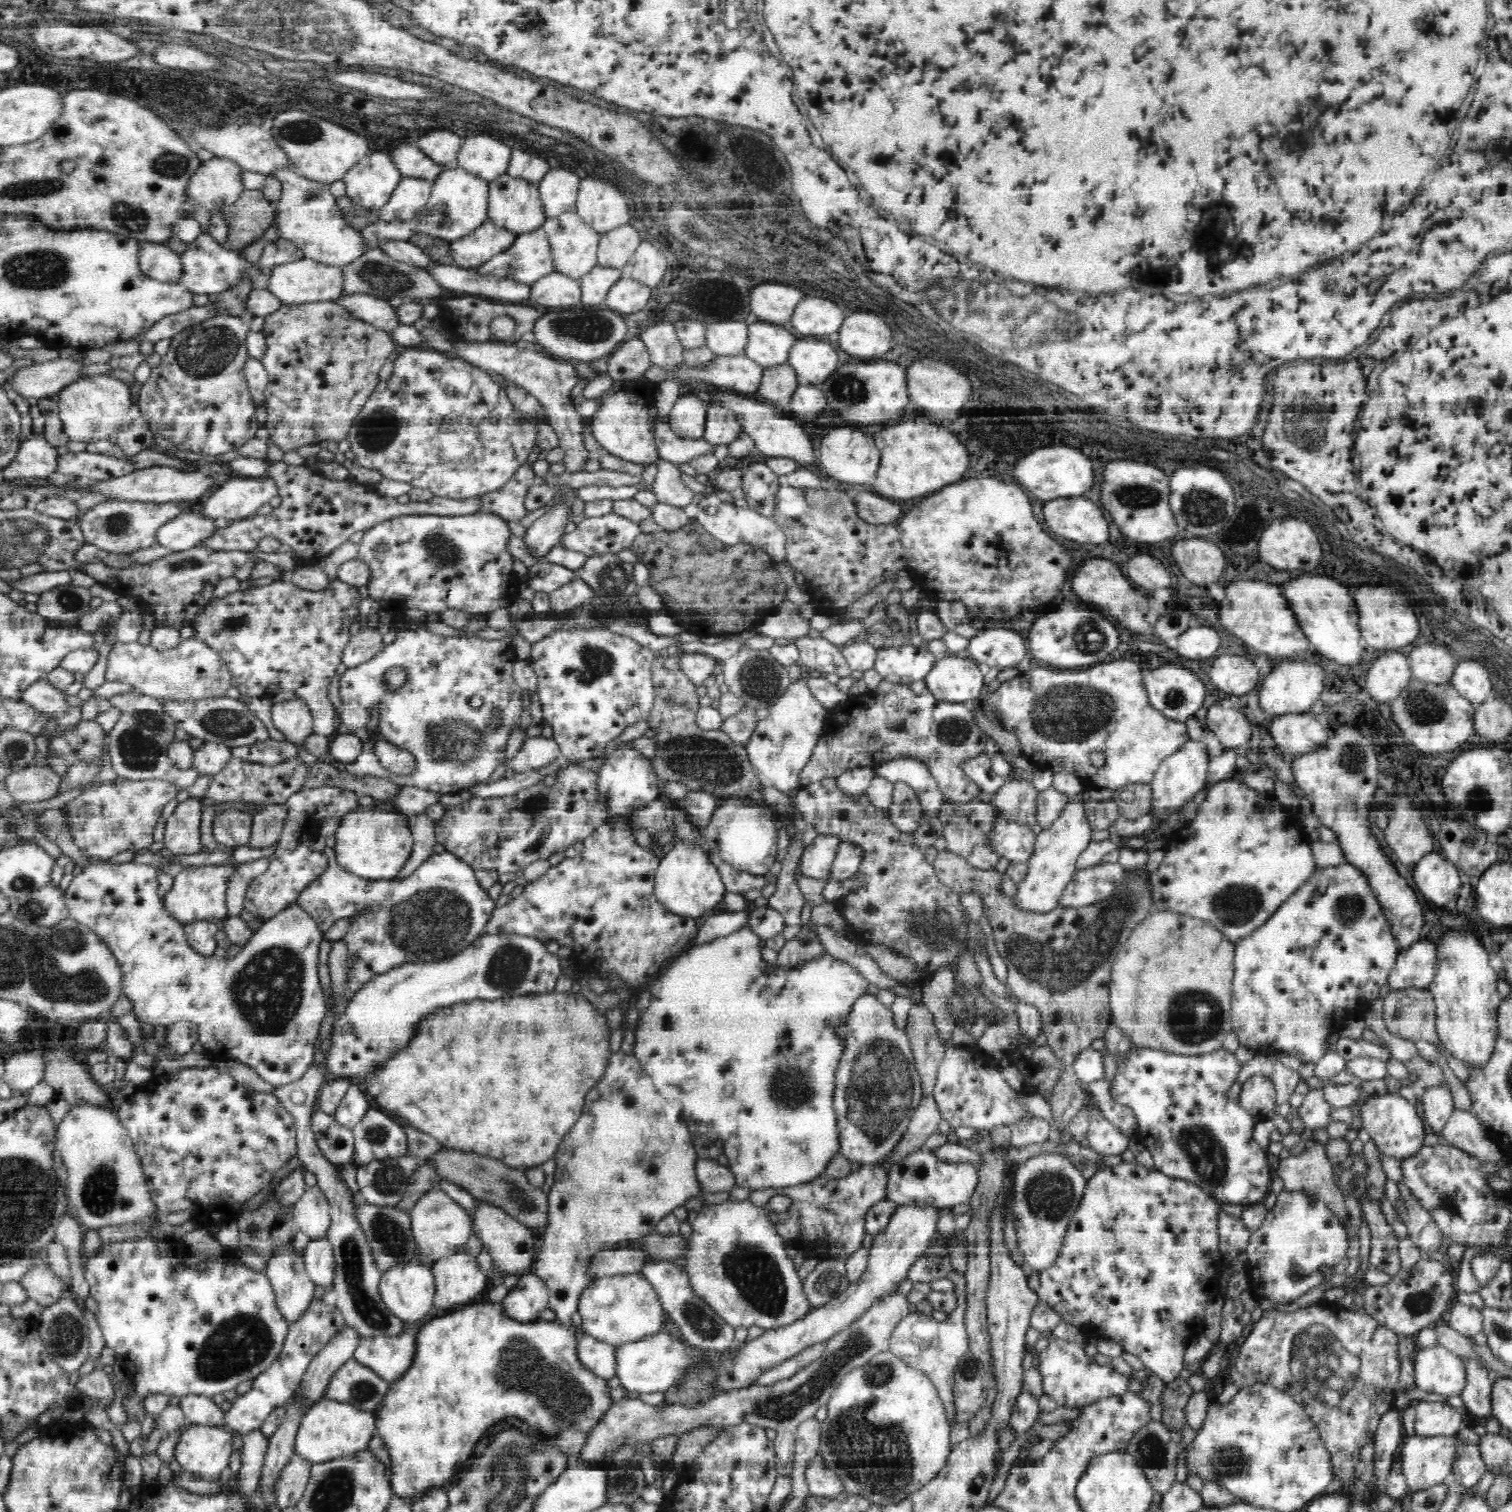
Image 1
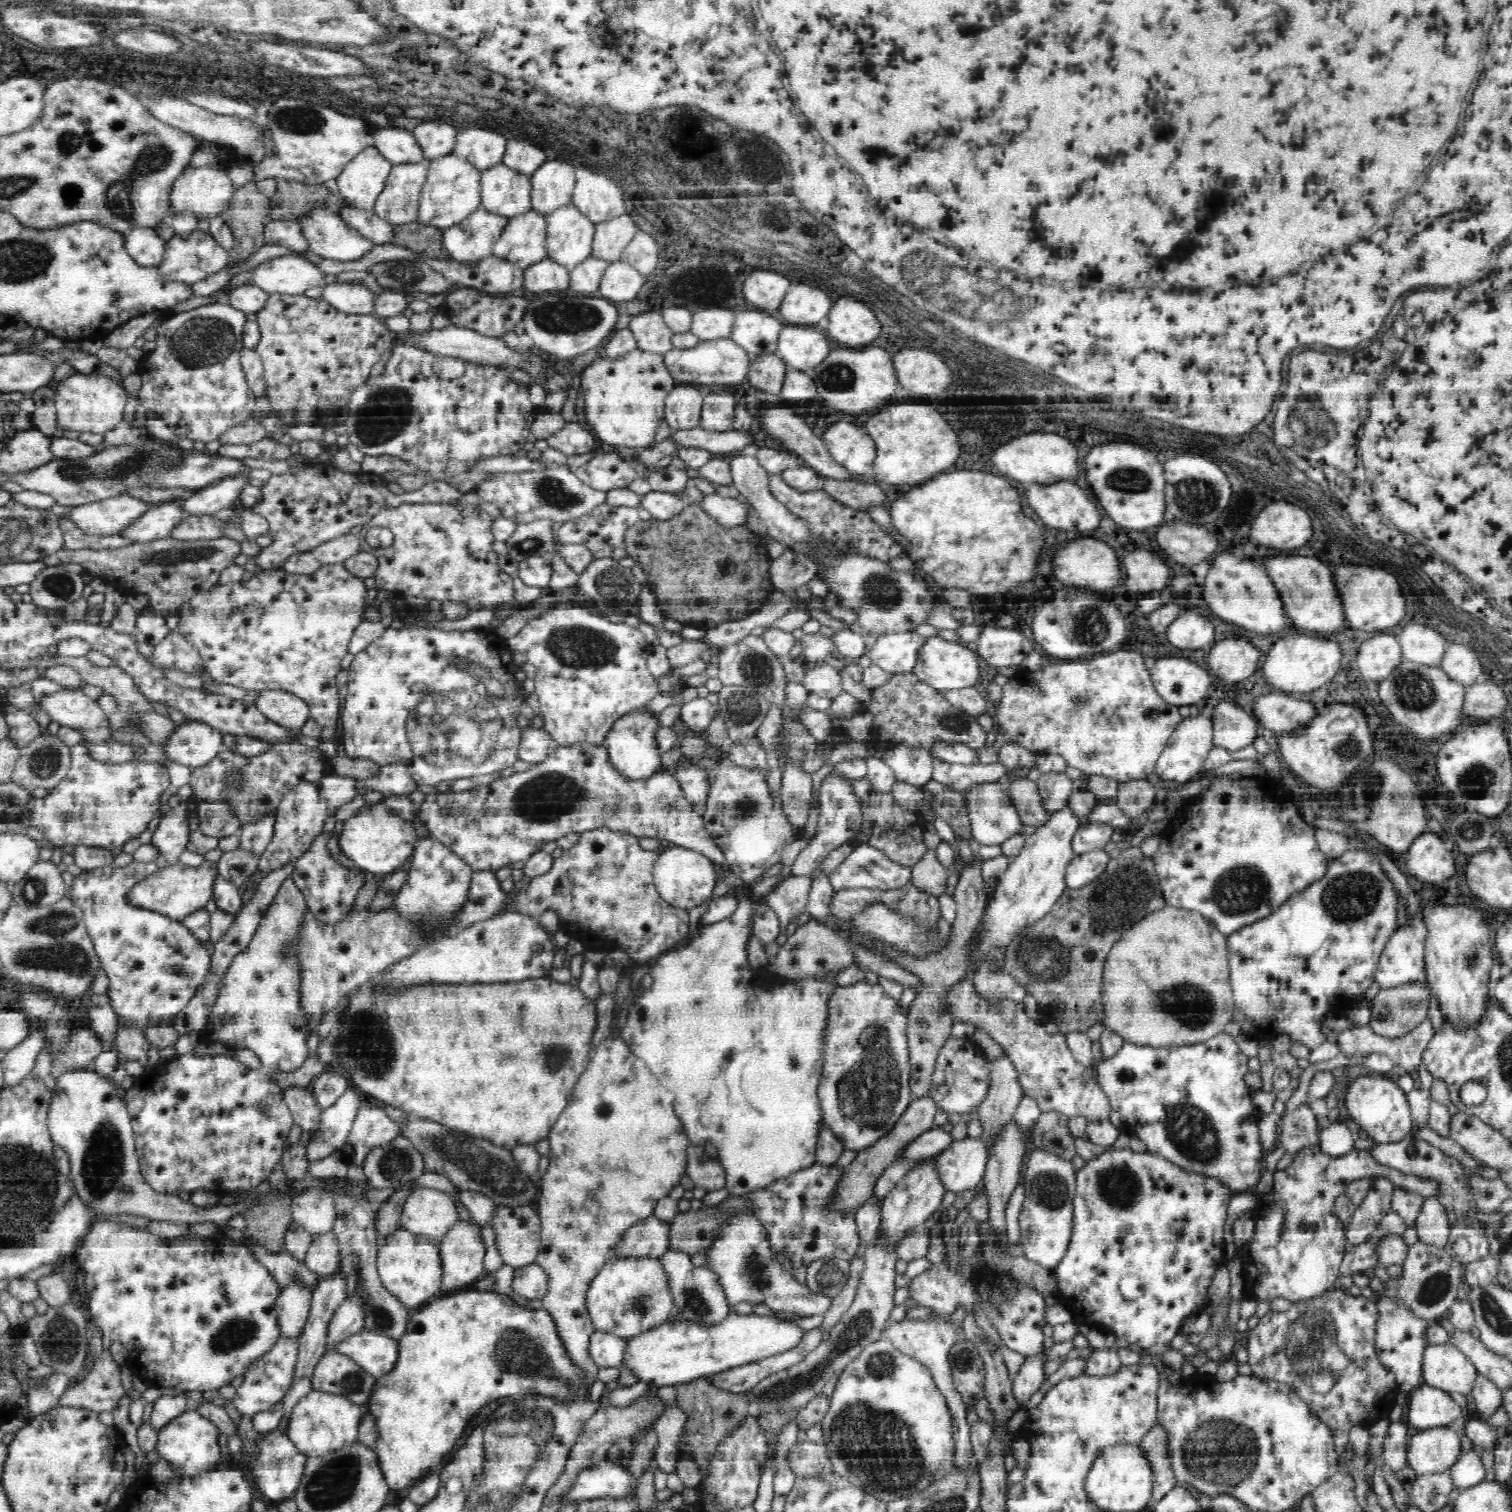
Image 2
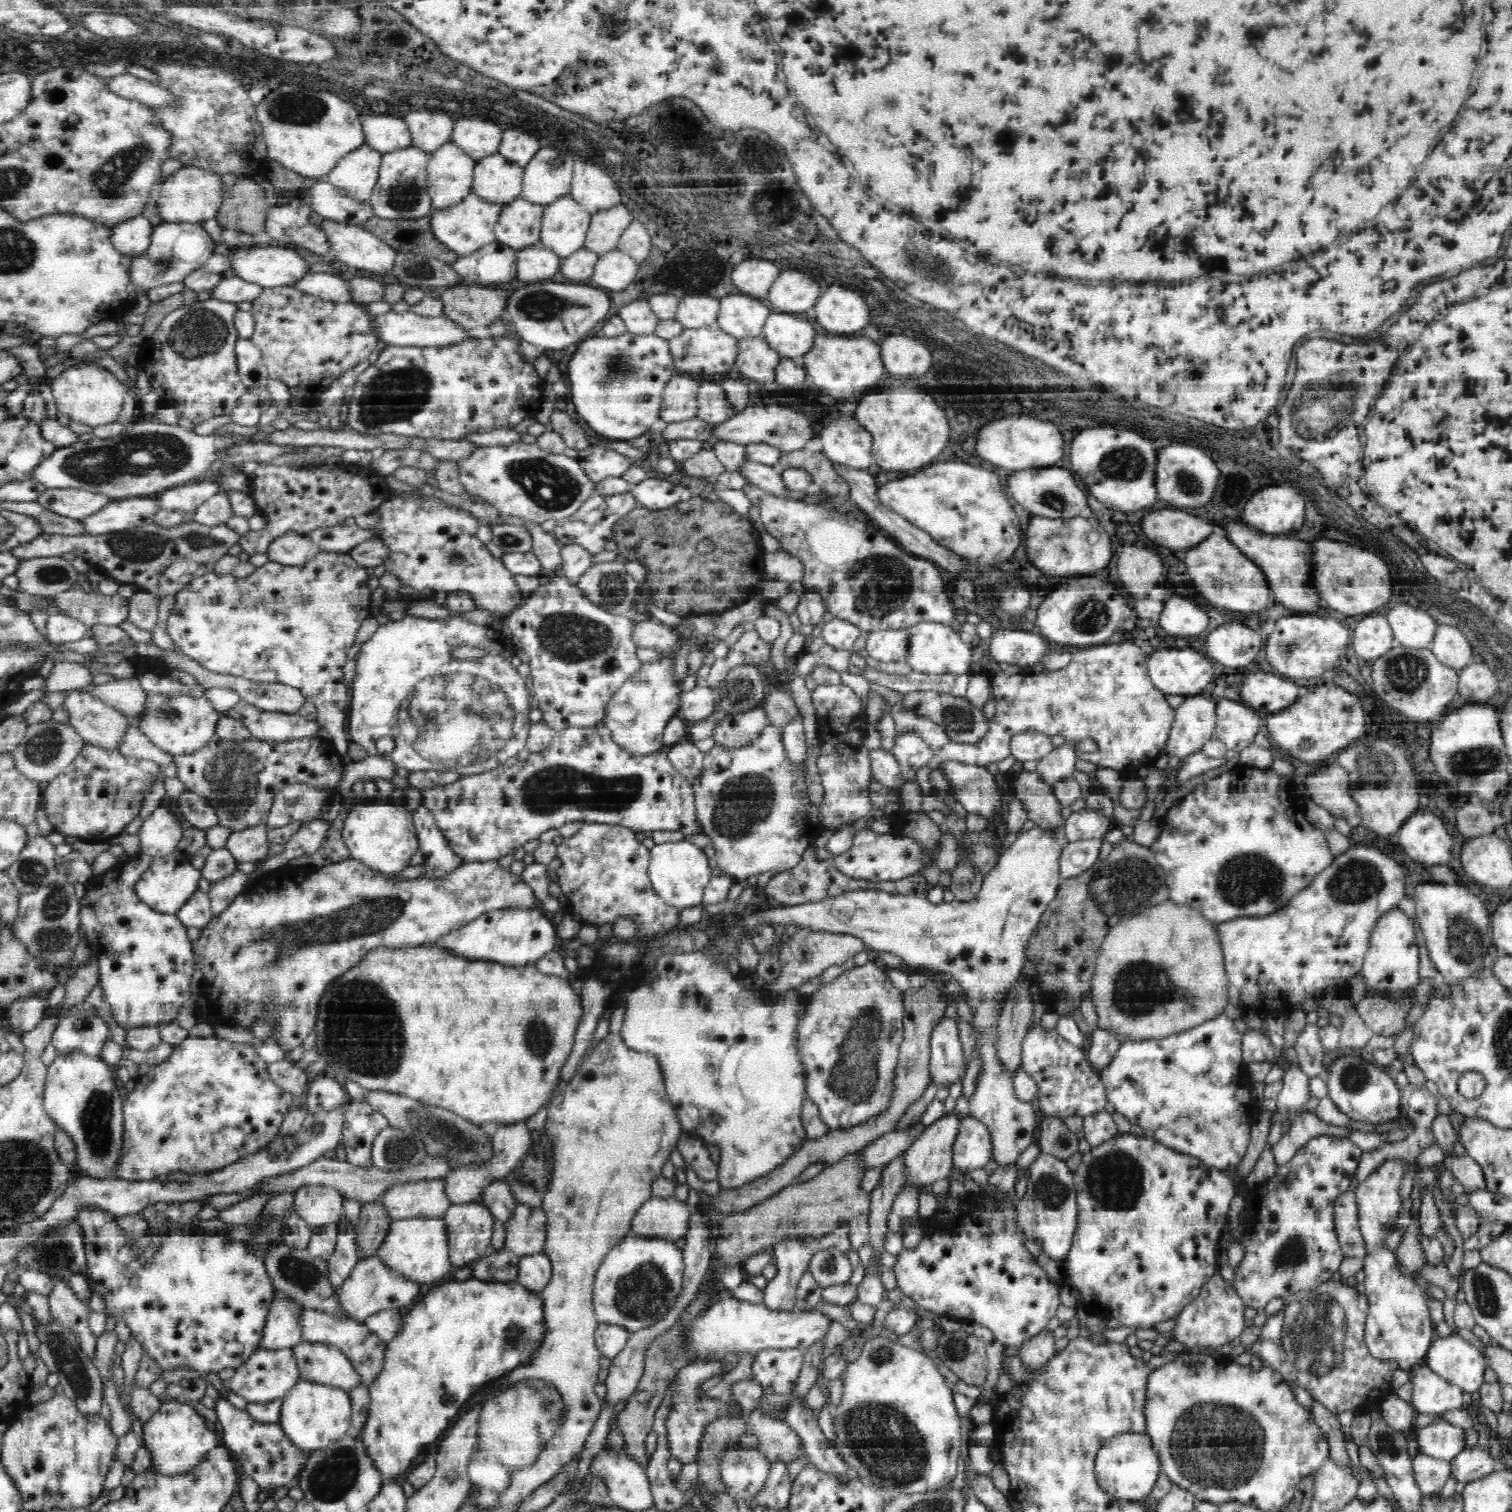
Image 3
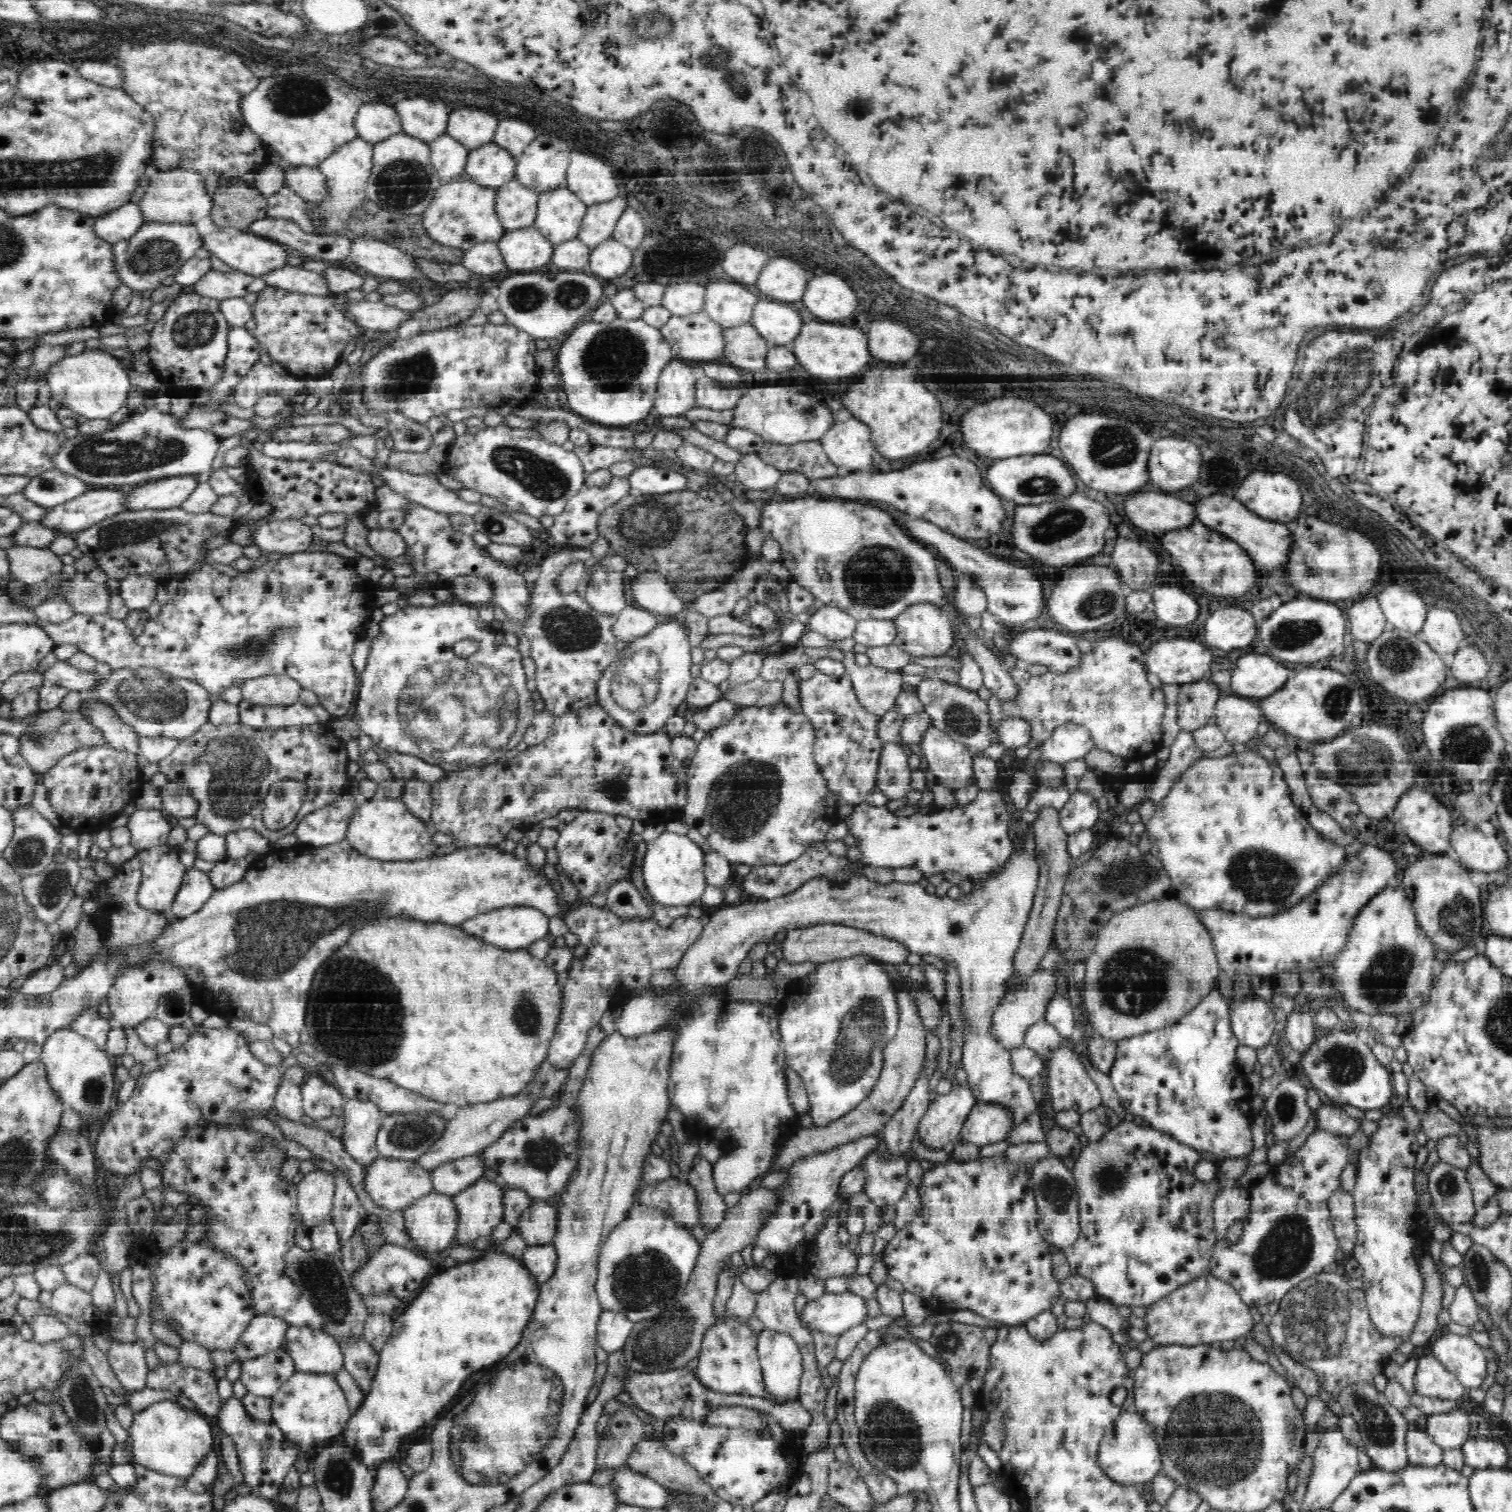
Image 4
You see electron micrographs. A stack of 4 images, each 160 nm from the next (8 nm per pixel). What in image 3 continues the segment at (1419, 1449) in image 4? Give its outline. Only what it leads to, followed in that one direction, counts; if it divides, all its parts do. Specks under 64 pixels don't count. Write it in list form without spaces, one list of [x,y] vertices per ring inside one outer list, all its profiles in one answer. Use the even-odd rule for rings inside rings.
[[[1420,1451],[1411,1461],[1416,1482],[1424,1495],[1439,1493],[1449,1475],[1452,1474],[1450,1461],[1432,1458]]]

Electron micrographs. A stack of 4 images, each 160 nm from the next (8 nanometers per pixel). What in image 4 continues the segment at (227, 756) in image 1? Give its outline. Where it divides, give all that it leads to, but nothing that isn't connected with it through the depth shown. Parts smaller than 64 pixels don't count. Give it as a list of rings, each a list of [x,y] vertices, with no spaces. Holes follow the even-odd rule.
[[[111,670],[108,678],[100,680],[98,686],[90,692],[82,694],[82,704],[88,701],[98,701],[108,705],[119,718],[135,729],[140,736],[176,738],[179,741],[192,736],[202,726],[209,723],[210,708],[214,702],[208,692],[190,679],[152,679],[152,676],[140,678],[137,674]],[[95,745],[88,748],[81,748],[71,753],[65,754],[57,763],[42,774],[43,784],[48,790],[48,798],[52,809],[60,818],[64,820],[74,820],[78,818],[82,822],[82,828],[76,830],[94,830],[94,828],[104,828],[111,818],[122,812],[130,802],[136,790],[140,790],[140,767],[138,764],[142,760],[136,760],[134,755],[126,756],[106,756],[107,745]]]

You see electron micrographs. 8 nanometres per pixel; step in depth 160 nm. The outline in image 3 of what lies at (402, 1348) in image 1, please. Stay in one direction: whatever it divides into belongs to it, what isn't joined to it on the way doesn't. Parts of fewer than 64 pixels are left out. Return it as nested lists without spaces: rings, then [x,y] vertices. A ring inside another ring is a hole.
[[[305,1307],[305,1310],[301,1312],[301,1340],[328,1344],[340,1349],[357,1369],[364,1386],[369,1387],[382,1370],[387,1343],[382,1342],[377,1334],[370,1331],[365,1323],[360,1321],[337,1317]]]

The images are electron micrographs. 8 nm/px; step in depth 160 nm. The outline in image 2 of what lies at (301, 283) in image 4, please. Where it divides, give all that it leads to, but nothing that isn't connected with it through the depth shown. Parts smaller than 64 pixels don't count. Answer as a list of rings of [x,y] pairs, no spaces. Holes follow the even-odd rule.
[[[336,282],[324,286],[321,297],[340,312],[374,314],[374,295],[362,282]]]

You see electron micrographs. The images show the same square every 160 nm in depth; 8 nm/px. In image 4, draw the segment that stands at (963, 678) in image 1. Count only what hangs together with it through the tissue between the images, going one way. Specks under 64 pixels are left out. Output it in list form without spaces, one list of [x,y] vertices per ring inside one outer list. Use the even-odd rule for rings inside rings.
[[[916,603],[908,610],[902,611],[898,618],[892,620],[897,628],[893,643],[915,658],[920,656],[947,656],[946,652],[954,646],[955,630],[946,611],[939,610],[934,603]]]

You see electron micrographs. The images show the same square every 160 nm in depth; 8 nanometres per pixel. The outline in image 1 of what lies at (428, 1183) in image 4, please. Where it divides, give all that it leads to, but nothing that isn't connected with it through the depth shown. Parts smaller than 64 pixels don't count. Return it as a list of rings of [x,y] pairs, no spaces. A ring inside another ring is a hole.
[[[439,1188],[424,1193],[414,1208],[408,1212],[411,1219],[411,1231],[423,1259],[438,1262],[445,1256],[456,1254],[468,1242],[472,1216],[458,1205],[446,1192]]]

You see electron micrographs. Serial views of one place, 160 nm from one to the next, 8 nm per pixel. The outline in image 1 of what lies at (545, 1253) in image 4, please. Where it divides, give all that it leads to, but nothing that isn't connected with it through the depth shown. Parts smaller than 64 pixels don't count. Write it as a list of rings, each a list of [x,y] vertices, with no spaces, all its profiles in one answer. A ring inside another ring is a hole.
[[[522,1274],[516,1286],[502,1300],[504,1314],[524,1325],[535,1322],[547,1308],[549,1291],[546,1284],[535,1274]]]

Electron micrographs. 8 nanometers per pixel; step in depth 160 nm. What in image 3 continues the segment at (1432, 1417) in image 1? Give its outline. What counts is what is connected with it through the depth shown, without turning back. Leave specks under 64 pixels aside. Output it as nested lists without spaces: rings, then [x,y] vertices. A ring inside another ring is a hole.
[[[1426,1363],[1412,1370],[1410,1380],[1413,1384],[1411,1403],[1417,1414],[1434,1414],[1442,1418],[1445,1412],[1463,1408],[1462,1394],[1465,1392],[1434,1374]]]

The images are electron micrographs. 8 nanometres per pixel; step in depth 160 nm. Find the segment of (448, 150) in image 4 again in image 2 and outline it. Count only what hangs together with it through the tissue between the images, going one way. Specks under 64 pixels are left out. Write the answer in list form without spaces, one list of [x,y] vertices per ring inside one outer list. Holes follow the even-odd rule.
[[[453,152],[432,159],[422,187],[418,223],[434,226],[440,231],[462,224],[481,208],[481,178],[481,171]]]

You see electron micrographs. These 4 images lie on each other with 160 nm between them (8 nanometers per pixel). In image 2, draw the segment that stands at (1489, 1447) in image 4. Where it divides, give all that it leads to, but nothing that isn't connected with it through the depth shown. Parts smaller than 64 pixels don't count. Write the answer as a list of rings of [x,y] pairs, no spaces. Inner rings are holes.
[[[1475,1450],[1462,1452],[1450,1470],[1457,1489],[1467,1489],[1480,1484],[1486,1478],[1480,1454]]]

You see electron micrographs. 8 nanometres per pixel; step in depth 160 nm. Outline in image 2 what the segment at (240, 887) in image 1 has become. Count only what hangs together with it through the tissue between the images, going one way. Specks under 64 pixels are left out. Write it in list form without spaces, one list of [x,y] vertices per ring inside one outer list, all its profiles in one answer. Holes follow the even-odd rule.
[[[240,848],[225,851],[217,862],[217,872],[222,875],[222,879],[228,879],[239,887],[252,875],[257,876],[259,868],[260,854],[252,854]]]

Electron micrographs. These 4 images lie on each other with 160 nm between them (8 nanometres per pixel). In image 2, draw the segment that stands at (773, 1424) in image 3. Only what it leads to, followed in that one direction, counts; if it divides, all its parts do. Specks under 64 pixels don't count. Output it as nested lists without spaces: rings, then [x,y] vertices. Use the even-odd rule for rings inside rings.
[[[808,1439],[794,1444],[787,1456],[787,1461],[798,1477],[830,1474],[833,1464],[830,1464],[830,1457],[826,1452],[824,1444],[814,1443]]]

